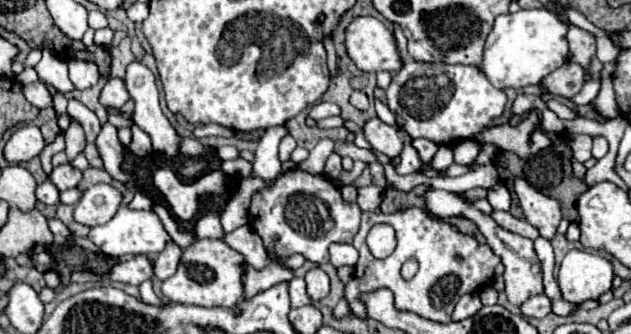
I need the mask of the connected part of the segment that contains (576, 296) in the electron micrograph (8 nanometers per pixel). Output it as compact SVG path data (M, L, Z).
M570 251L564 257L558 273L562 299L576 305L598 299L610 291L612 275L612 267L604 257L586 251Z

